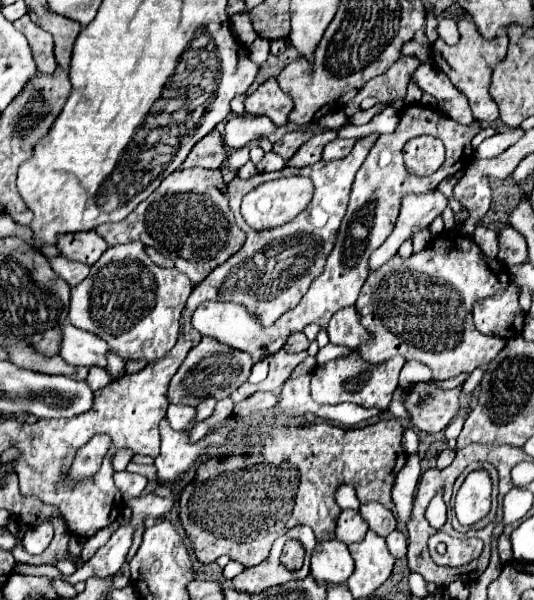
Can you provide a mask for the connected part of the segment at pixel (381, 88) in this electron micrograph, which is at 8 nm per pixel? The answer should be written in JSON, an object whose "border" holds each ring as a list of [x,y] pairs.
{"border":[[[400,56],[400,60],[396,60],[396,64],[392,68],[388,68],[388,72],[384,72],[382,76],[372,78],[356,94],[356,98],[348,102],[348,106],[344,107],[345,114],[352,117],[358,111],[360,102],[368,96],[378,98],[378,102],[382,102],[382,104],[390,104],[396,98],[404,98],[406,86],[412,80],[412,72],[416,72],[418,66],[420,66],[420,60],[416,56]]]}

